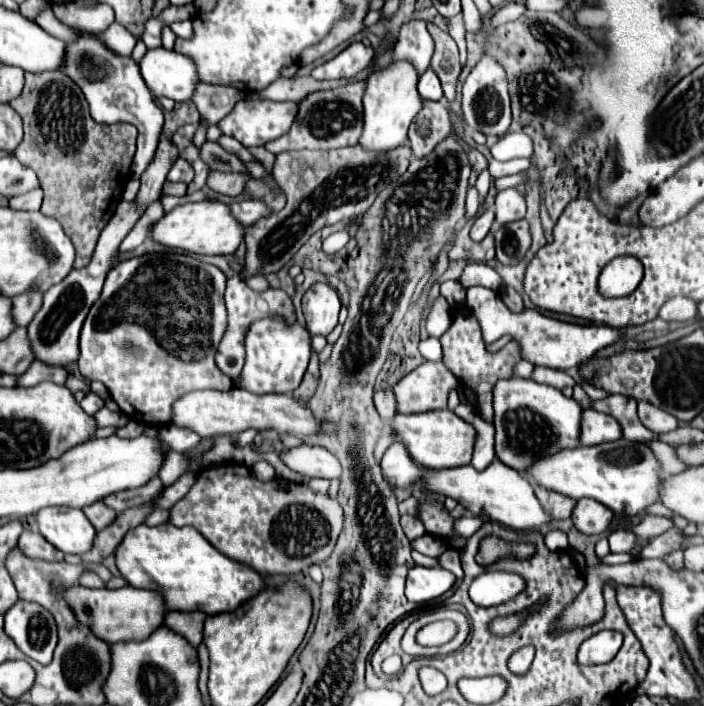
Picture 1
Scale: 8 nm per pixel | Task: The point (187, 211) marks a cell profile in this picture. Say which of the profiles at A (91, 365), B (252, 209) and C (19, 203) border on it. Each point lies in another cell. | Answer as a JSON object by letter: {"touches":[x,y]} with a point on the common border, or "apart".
{"A":{"touches":[191,254]},"B":{"touches":[234,217]},"C":"apart"}

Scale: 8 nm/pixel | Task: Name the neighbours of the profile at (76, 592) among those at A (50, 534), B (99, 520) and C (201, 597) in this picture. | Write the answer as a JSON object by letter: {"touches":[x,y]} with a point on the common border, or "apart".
{"A":"apart","B":"apart","C":{"touches":[153,591]}}

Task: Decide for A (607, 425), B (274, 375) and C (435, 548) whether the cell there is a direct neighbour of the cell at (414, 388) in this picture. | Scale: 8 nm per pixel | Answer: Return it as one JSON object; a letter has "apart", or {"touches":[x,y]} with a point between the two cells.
{"A":"apart","B":"apart","C":"apart"}

